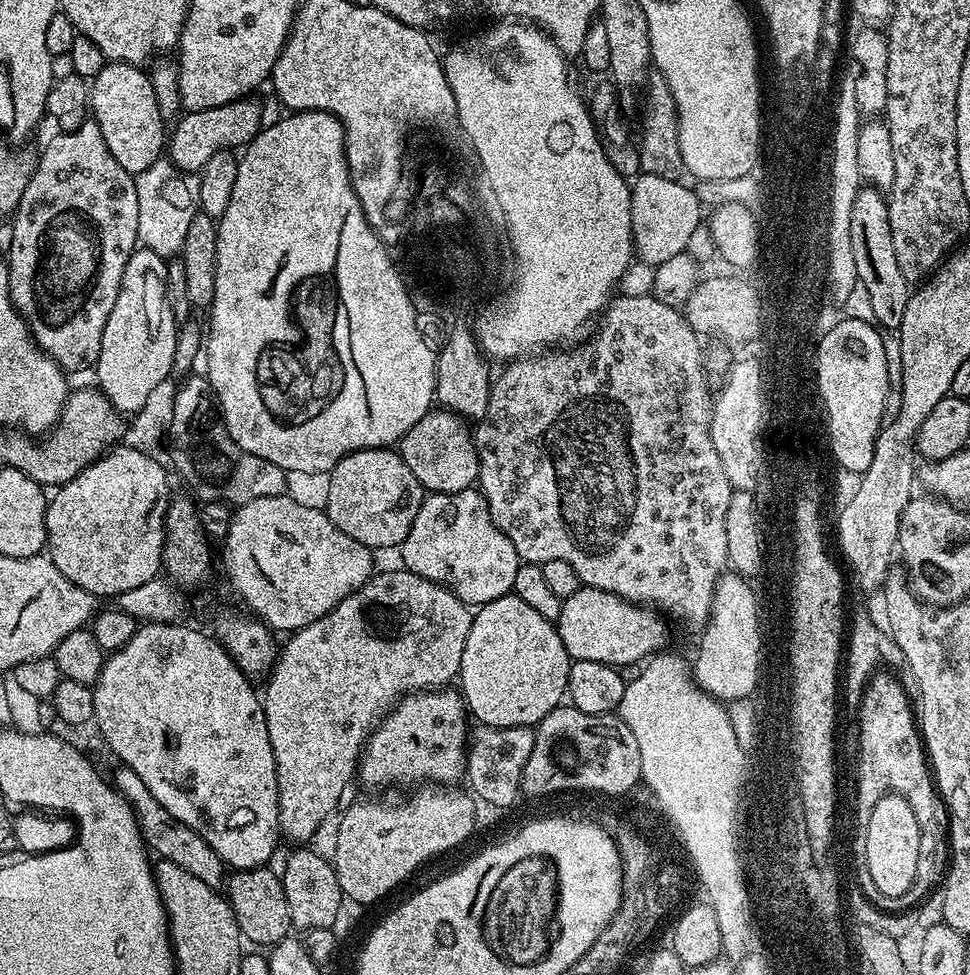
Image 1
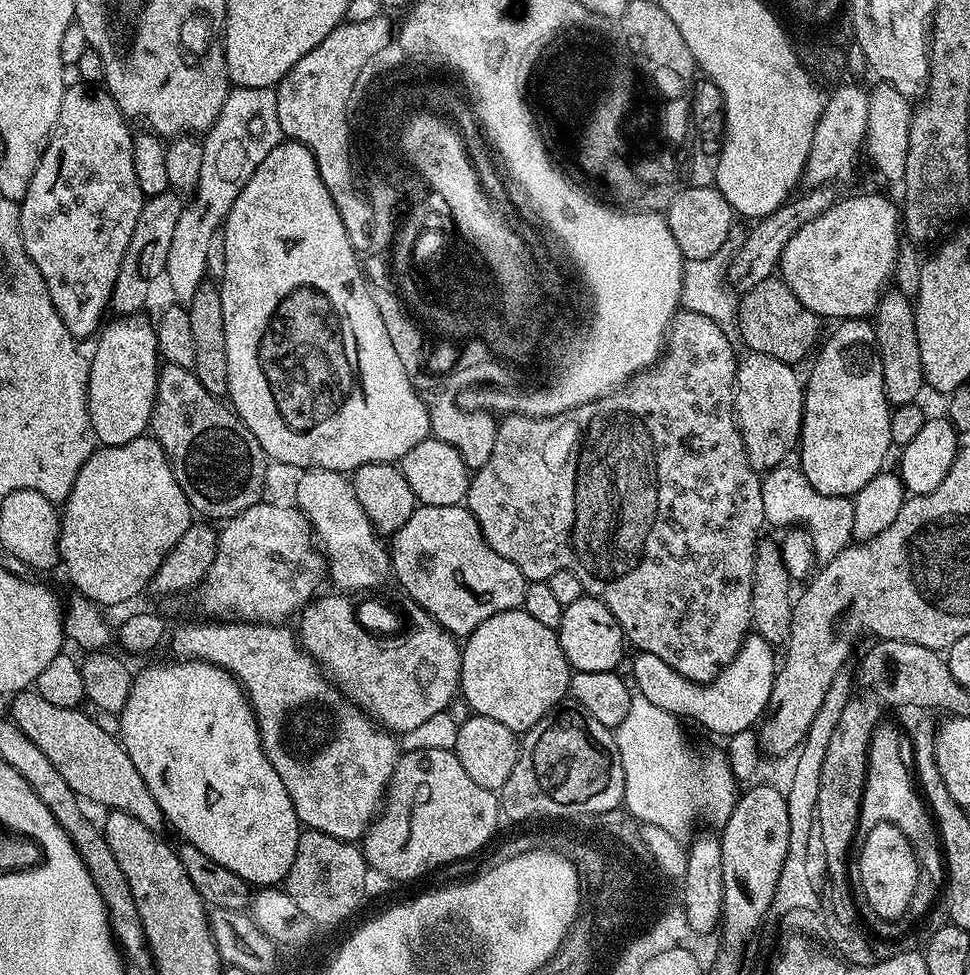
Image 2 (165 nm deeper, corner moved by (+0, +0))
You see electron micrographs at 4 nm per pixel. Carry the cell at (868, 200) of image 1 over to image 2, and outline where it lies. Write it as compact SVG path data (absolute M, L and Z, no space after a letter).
M897 290L885 291L874 313L876 348L882 362L882 382L889 405L915 404L920 391L925 391L922 359L918 346L918 331L915 325L913 301Z

